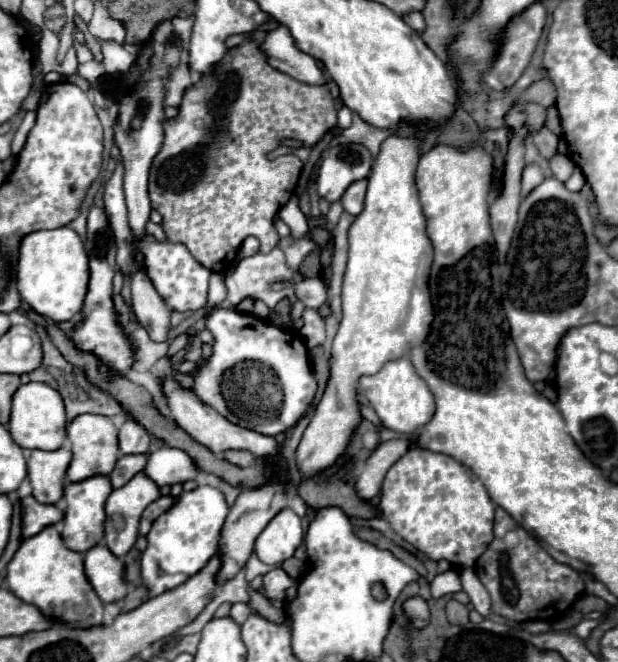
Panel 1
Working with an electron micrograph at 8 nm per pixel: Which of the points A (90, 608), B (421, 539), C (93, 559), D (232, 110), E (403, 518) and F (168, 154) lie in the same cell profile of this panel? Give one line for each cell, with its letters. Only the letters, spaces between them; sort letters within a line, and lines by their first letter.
A
B E
C
D F

